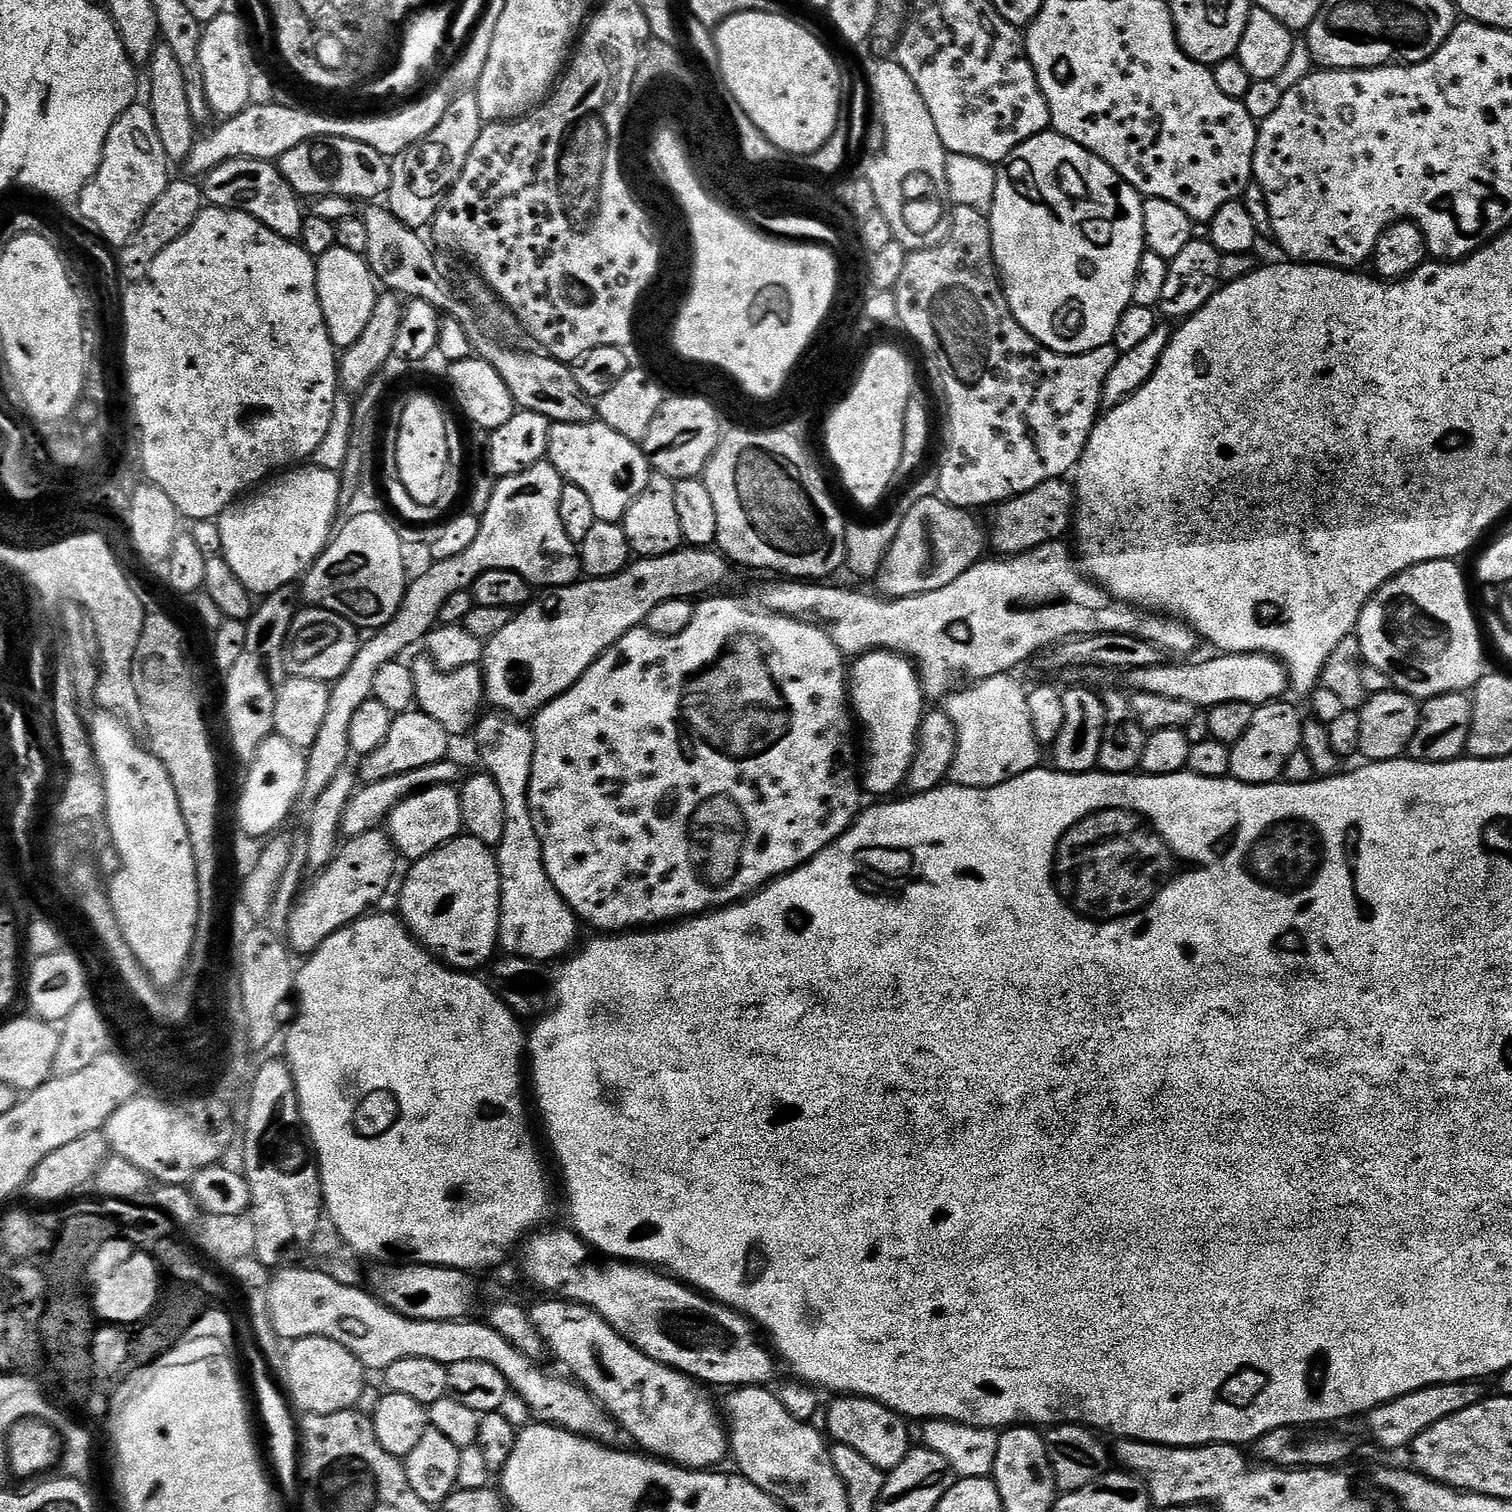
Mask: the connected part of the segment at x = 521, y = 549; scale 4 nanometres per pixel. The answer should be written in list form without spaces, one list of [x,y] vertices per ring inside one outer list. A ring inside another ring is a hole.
[[[547,462],[530,466],[522,474],[506,476],[495,481],[493,497],[486,512],[480,517],[478,538],[467,550],[462,550],[458,558],[446,558],[429,563],[429,568],[407,585],[400,609],[389,624],[377,628],[372,636],[363,641],[360,653],[350,662],[350,670],[342,674],[331,685],[330,710],[326,710],[326,719],[314,746],[307,749],[308,769],[304,783],[305,801],[311,802],[320,794],[349,763],[352,752],[350,746],[350,722],[354,713],[362,707],[362,702],[373,699],[374,678],[378,670],[391,660],[400,660],[407,648],[423,641],[433,628],[437,627],[442,605],[450,594],[458,594],[471,589],[472,583],[486,570],[514,570],[522,574],[529,584],[540,590],[565,588],[581,579],[582,565],[578,545],[566,534],[562,526],[562,514],[558,514],[558,501],[562,498],[565,479],[560,471]]]

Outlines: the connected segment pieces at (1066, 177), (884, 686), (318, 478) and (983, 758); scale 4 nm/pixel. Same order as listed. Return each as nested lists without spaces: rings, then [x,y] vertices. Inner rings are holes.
[[[1055,130],[1043,132],[1022,142],[996,168],[994,202],[988,216],[988,224],[992,227],[992,257],[996,259],[996,271],[1001,284],[1004,285],[1004,296],[1008,299],[1014,318],[1018,318],[1020,325],[1042,347],[1063,356],[1081,356],[1112,343],[1114,330],[1118,330],[1118,322],[1122,314],[1132,304],[1132,291],[1134,278],[1138,274],[1138,262],[1146,250],[1142,226],[1143,209],[1144,200],[1140,193],[1135,192],[1109,164],[1102,162],[1102,158],[1098,158],[1090,150],[1078,146],[1078,142],[1070,142],[1070,138],[1059,136]]]
[[[865,652],[850,668],[850,704],[855,719],[864,727],[864,736],[868,739],[868,749],[862,752],[862,788],[872,798],[888,798],[899,788],[905,787],[912,763],[916,757],[916,747],[920,741],[920,724],[926,715],[926,697],[920,684],[920,673],[913,661],[897,652]]]
[[[296,466],[291,470],[281,471],[275,479],[265,483],[259,491],[252,494],[257,494],[257,496],[249,495],[239,502],[233,503],[225,508],[218,517],[224,560],[230,562],[234,574],[238,574],[238,578],[242,578],[242,586],[249,588],[257,597],[263,598],[280,588],[295,585],[324,553],[324,549],[328,547],[334,535],[332,523],[335,522],[336,511],[340,508],[341,477],[325,468],[304,467],[308,466]]]
[[[1005,674],[969,683],[943,701],[943,711],[954,722],[958,738],[958,750],[954,754],[950,773],[951,783],[967,788],[993,788],[1002,782],[1010,782],[1010,778],[1018,778],[1041,767],[1042,745],[1036,740],[1031,725],[1031,714],[1027,705],[1028,692],[1014,677],[1015,675]]]

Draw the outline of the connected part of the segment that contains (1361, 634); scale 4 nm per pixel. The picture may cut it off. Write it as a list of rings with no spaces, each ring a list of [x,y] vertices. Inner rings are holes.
[[[1435,560],[1434,562],[1422,562],[1402,574],[1398,574],[1390,582],[1386,582],[1386,586],[1382,586],[1375,592],[1370,598],[1370,602],[1362,610],[1362,614],[1356,623],[1354,634],[1362,646],[1364,663],[1370,666],[1378,666],[1378,670],[1382,670],[1382,674],[1386,674],[1392,679],[1393,689],[1405,692],[1406,695],[1417,702],[1433,700],[1442,694],[1467,693],[1469,690],[1475,689],[1477,682],[1486,675],[1486,667],[1484,668],[1484,644],[1480,641],[1482,628],[1478,623],[1477,613],[1476,616],[1472,613],[1472,604],[1468,601],[1468,584],[1464,581],[1464,572],[1458,565],[1459,563],[1456,560]]]

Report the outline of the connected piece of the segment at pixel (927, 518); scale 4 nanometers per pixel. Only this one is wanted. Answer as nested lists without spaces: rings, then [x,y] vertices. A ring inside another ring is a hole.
[[[936,494],[914,501],[912,509],[899,517],[900,529],[875,574],[879,595],[901,600],[930,590],[942,590],[942,586],[950,586],[970,566],[980,563],[985,555],[986,532],[972,516],[975,515],[971,511],[956,508]]]

